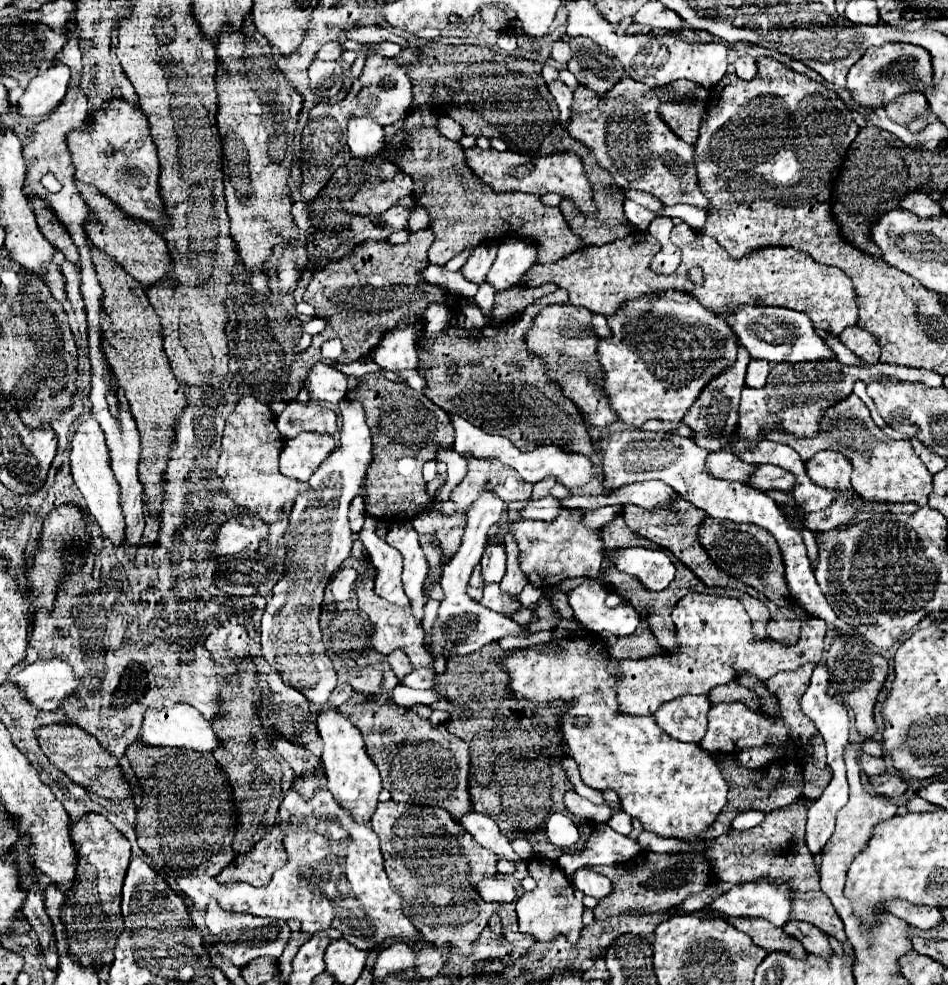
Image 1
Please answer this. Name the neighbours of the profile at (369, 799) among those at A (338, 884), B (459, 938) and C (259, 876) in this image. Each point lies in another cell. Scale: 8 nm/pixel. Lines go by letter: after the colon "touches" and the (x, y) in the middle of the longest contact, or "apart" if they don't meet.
A: touches (345, 809)
B: touches (373, 813)
C: apart

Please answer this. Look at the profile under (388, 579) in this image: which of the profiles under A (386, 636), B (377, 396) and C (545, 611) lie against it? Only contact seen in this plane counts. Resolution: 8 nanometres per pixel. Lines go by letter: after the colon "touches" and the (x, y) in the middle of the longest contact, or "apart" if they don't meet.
A: touches (385, 598)
B: touches (373, 516)
C: apart

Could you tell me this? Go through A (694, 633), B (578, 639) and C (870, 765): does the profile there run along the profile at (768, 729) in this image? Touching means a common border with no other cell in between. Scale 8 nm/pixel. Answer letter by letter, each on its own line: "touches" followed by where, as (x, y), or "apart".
A: touches (790, 669)
B: touches (703, 748)
C: apart

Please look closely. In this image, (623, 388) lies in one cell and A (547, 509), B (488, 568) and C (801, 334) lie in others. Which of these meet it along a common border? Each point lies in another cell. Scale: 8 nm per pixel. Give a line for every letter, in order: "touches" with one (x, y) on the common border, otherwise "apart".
A: apart
B: apart
C: touches (730, 327)

